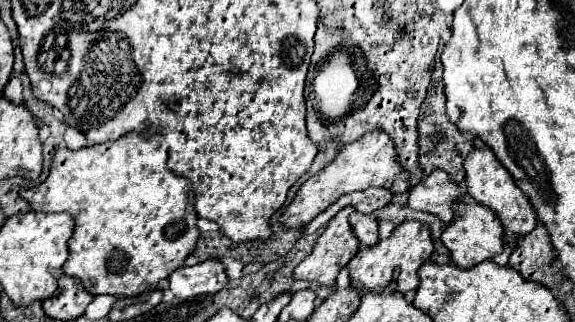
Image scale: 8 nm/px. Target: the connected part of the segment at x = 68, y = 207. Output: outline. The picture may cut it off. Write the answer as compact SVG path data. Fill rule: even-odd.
M129 131L123 137L107 143L95 143L77 151L59 149L53 157L49 177L31 189L21 189L19 195L35 209L43 213L69 213L75 219L75 233L71 241L71 259L67 259L63 271L69 277L83 281L93 295L125 295L135 297L155 287L159 279L169 277L169 289L175 297L187 299L205 293L217 293L227 285L227 273L221 259L207 259L193 267L181 267L185 257L193 253L199 229L195 225L195 193L185 177L175 175L167 167L167 143L163 135L143 131Z

